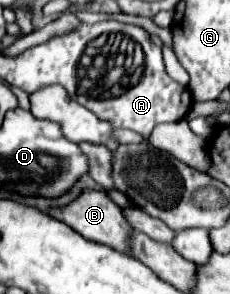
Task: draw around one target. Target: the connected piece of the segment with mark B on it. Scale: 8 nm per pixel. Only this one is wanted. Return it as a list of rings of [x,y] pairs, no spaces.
[[[87,188],[73,202],[69,202],[67,206],[63,206],[63,208],[49,208],[47,214],[51,214],[53,218],[59,218],[61,222],[65,222],[67,226],[71,226],[75,232],[79,232],[87,240],[93,240],[93,242],[99,242],[99,244],[105,244],[109,248],[115,248],[119,252],[129,254],[127,238],[133,232],[133,228],[123,218],[121,208],[115,202],[111,202],[105,192],[89,190]]]

